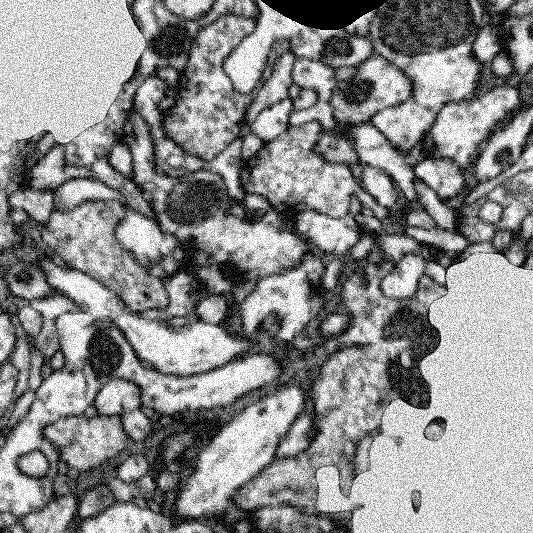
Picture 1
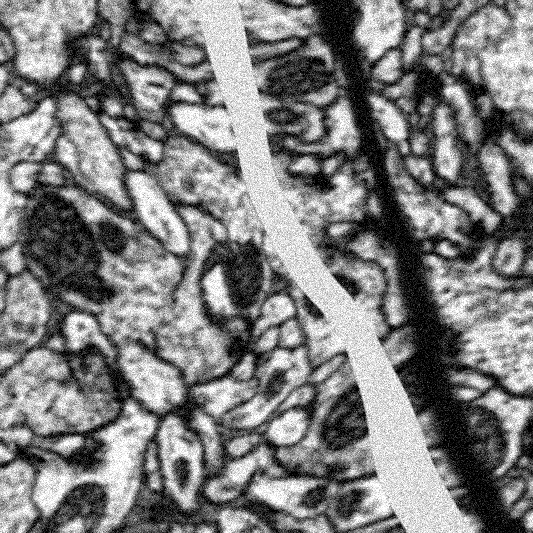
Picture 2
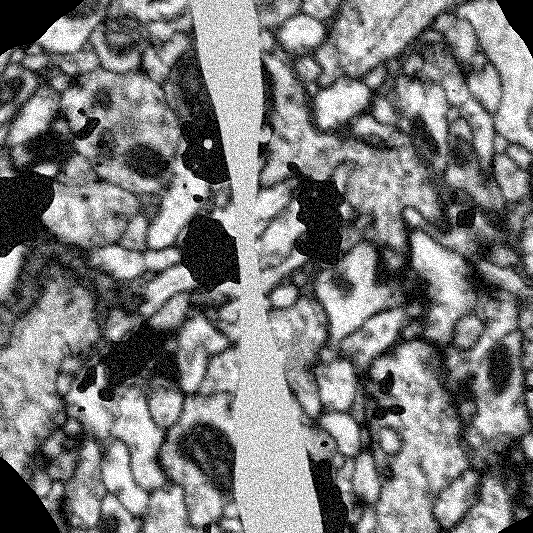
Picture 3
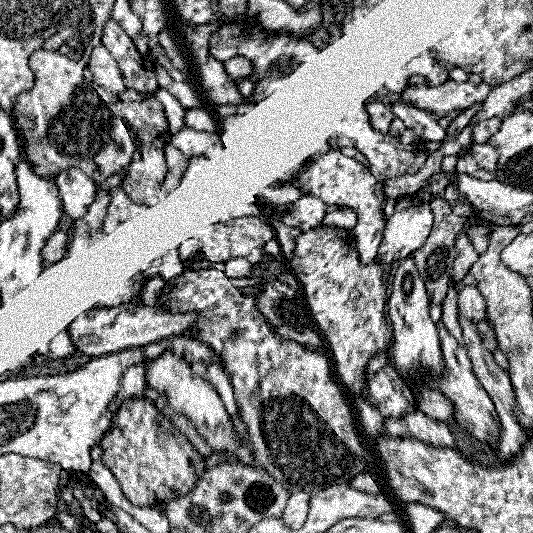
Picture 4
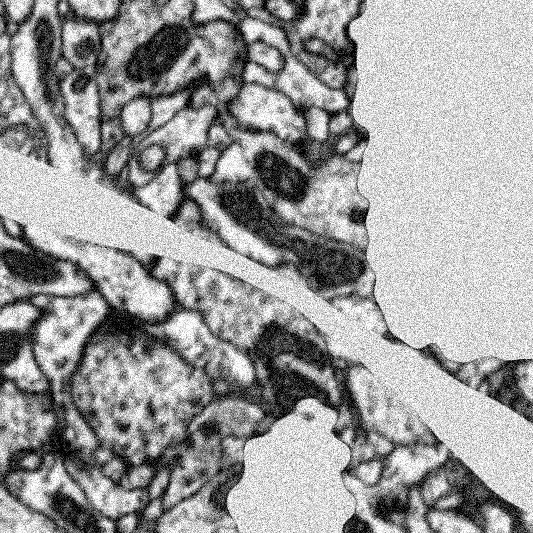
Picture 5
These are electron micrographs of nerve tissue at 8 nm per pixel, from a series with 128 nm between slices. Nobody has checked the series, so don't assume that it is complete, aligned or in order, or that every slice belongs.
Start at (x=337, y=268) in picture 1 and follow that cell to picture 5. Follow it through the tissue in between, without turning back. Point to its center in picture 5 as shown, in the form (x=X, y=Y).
(x=186, y=167)

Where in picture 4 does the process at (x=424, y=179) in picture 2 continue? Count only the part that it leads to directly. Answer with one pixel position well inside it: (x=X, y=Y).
(x=380, y=115)

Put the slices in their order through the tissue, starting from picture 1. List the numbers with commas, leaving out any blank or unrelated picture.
1, 3, 4, 2, 5

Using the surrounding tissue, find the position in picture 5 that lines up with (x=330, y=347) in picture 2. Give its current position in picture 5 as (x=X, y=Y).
(x=209, y=102)

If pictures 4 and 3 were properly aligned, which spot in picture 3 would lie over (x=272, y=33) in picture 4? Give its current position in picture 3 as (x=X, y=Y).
(x=501, y=424)

